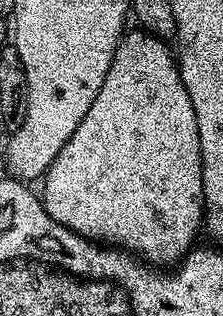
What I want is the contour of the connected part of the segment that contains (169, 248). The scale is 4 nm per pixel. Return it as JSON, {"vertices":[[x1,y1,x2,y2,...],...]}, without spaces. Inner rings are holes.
{"vertices":[[133,28,122,37,103,88,95,96,95,104,87,108,87,116,75,128,71,140,63,144,43,179,43,201,51,220,98,244,120,248,157,268,180,263,194,249,205,216,199,124,191,96,187,96,187,88,181,83,178,59,165,46,168,45,162,39,140,28]]}

